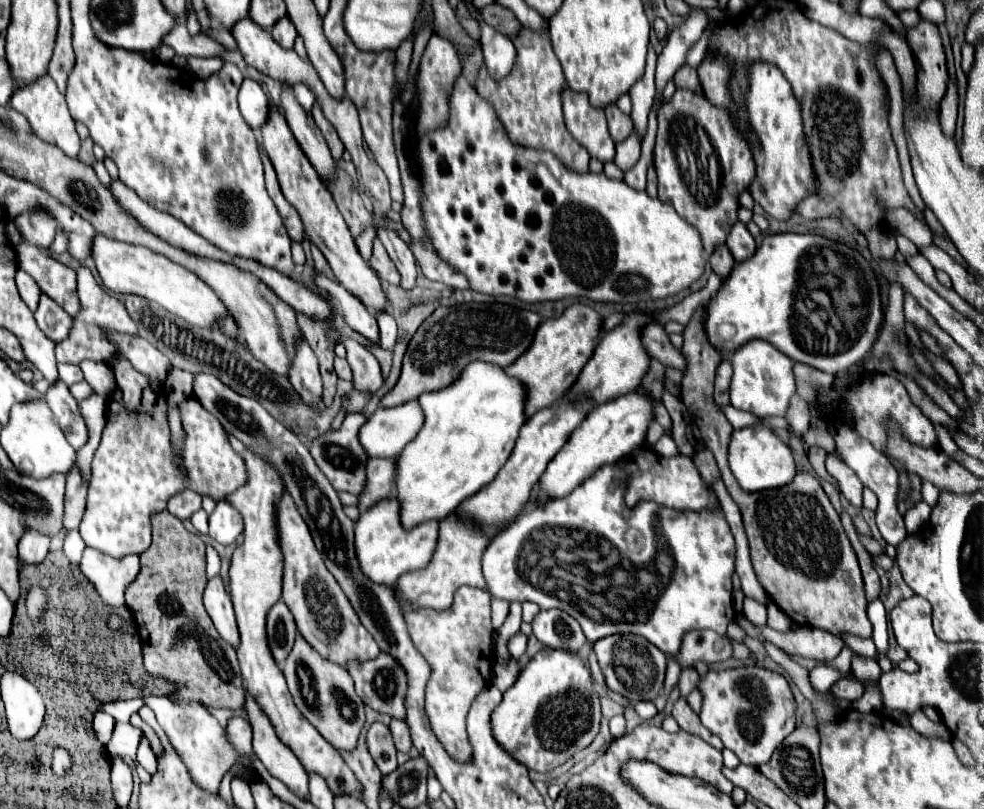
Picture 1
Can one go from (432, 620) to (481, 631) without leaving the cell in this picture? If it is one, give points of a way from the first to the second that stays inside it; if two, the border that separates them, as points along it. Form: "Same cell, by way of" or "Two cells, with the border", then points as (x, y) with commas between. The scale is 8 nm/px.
Same cell, by way of (454, 626)

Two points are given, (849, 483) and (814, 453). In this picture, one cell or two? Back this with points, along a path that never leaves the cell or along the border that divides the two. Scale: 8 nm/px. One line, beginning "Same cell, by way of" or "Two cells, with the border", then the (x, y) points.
Two cells, with the border (827, 456), (827, 459), (825, 460), (825, 470), (837, 481), (836, 487)

